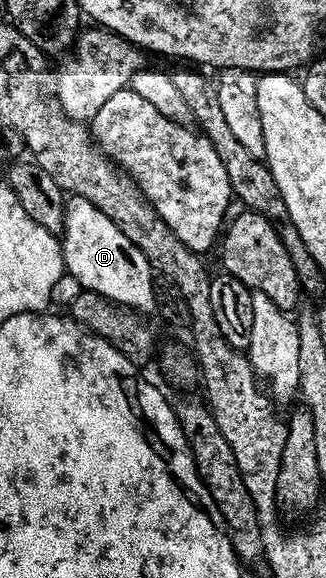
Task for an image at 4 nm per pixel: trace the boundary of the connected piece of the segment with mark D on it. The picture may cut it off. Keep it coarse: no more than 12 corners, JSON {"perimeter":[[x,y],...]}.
{"perimeter":[[67,198],[65,274],[139,313],[155,310],[144,253],[92,201]]}

